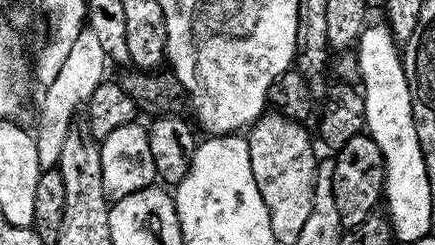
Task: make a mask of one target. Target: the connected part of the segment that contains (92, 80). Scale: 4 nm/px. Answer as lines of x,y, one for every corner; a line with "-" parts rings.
89,26
83,28
78,34
69,55
66,58
57,79
45,87
44,90
44,118
36,131
35,140
37,142
37,164
39,172
47,172
50,169
58,167
60,153
64,148
64,140
73,127
74,114
76,108
87,103
91,94
96,90
96,86
104,82
104,72
108,67
108,61
100,42
97,41
97,35
92,32

